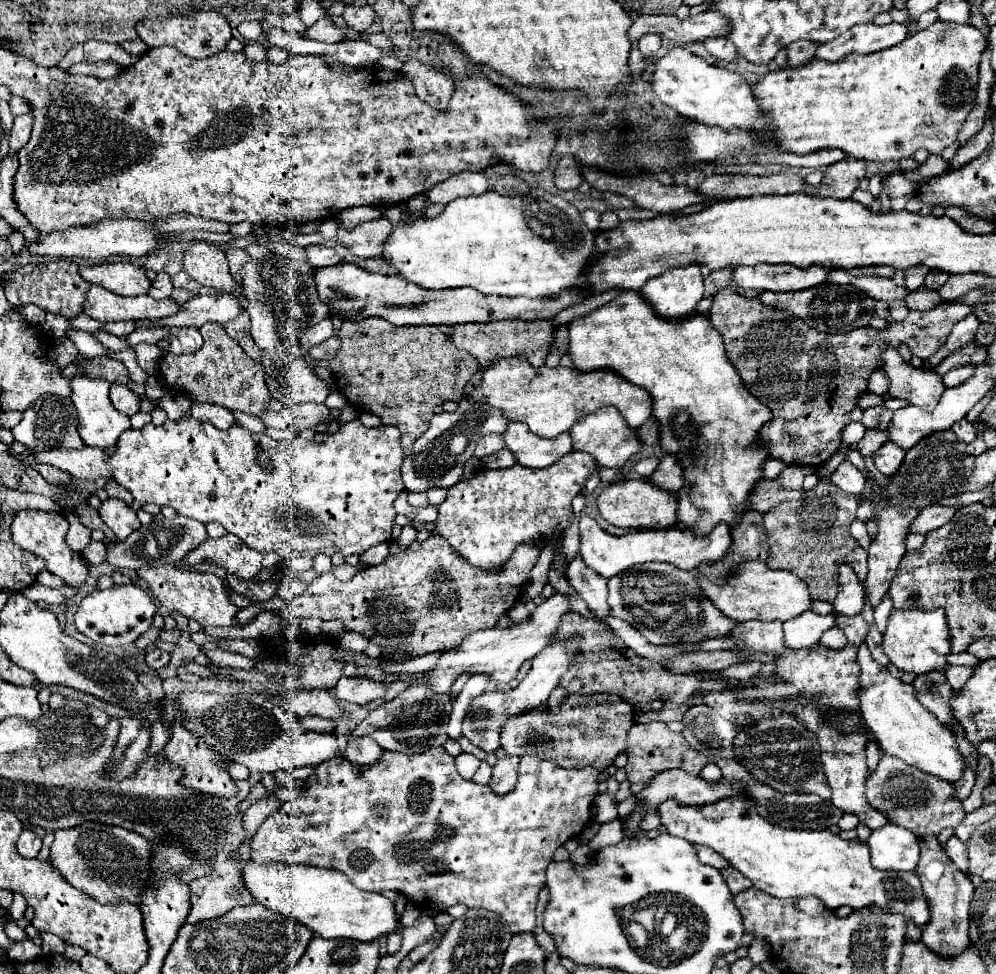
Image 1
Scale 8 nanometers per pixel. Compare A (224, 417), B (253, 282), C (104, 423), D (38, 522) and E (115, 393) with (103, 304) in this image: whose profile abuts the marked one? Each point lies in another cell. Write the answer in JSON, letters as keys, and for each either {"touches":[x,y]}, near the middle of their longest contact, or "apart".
{"A":"apart","B":"apart","C":"apart","D":"apart","E":"apart"}

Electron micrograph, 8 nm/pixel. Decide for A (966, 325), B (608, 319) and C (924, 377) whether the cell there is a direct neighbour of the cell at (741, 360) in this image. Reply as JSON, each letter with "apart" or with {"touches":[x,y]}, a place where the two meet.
{"A":{"touches":[948,335]},"B":{"touches":[744,384]},"C":{"touches":[882,354]}}

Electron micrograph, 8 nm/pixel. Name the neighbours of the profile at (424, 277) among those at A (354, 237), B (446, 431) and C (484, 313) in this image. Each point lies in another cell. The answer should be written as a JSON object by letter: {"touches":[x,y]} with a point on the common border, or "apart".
{"A":{"touches":[389,236]},"B":"apart","C":{"touches":[483,294]}}

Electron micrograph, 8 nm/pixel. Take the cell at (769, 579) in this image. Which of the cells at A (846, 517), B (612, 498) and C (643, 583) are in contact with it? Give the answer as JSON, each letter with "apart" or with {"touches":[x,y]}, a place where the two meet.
{"A":{"touches":[794,574]},"B":"apart","C":{"touches":[714,604]}}

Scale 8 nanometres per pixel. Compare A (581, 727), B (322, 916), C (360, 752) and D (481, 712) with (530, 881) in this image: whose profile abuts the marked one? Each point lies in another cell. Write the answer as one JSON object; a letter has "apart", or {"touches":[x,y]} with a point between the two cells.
{"A":{"touches":[559,764]},"B":{"touches":[319,867]},"C":{"touches":[364,764]},"D":"apart"}

